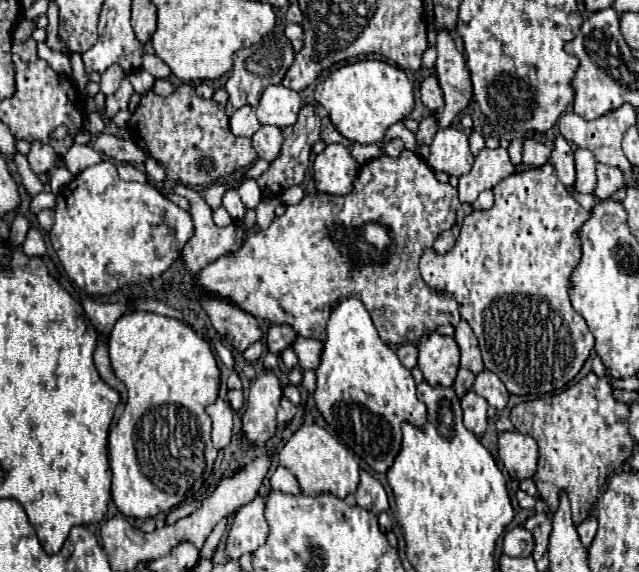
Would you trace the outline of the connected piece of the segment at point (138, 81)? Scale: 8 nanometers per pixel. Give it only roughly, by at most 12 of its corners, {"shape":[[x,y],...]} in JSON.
{"shape":[[145,69],[129,75],[131,85],[139,95],[149,93],[155,77]]}

